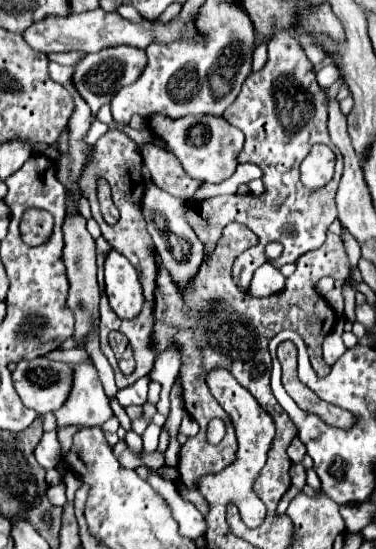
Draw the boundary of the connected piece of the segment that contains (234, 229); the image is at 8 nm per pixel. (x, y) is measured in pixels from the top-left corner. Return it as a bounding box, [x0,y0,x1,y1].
[153,222,349,526]

